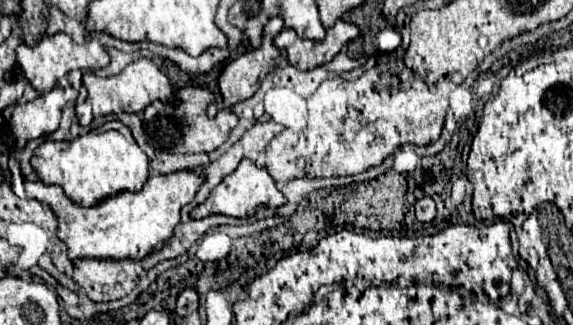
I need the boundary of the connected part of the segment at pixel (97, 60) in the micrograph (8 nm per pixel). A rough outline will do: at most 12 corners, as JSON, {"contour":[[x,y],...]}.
{"contour":[[69,34],[21,44],[17,62],[39,92],[71,70],[109,64],[99,40]]}

